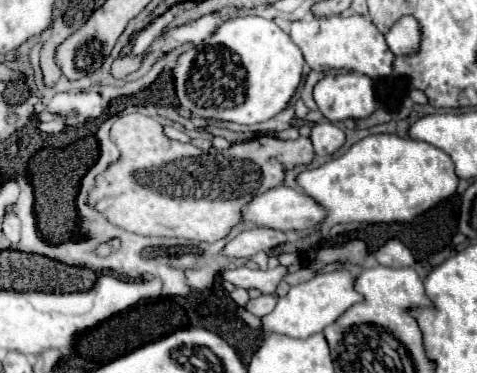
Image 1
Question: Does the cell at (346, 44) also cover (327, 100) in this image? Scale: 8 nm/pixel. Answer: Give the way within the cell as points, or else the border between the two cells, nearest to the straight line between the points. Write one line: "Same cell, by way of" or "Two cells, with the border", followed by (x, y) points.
Two cells, with the border (326, 73), (338, 71), (361, 73), (362, 75), (367, 75), (368, 77), (371, 77), (374, 81)

